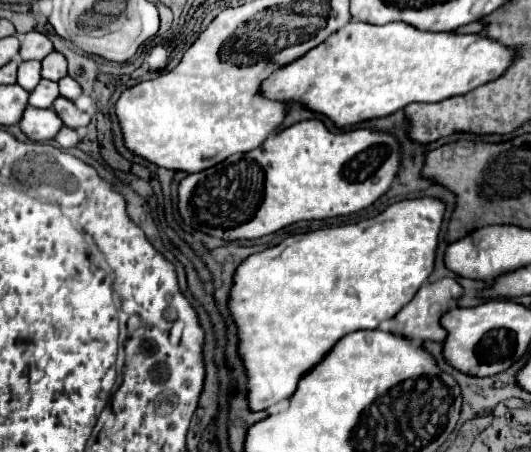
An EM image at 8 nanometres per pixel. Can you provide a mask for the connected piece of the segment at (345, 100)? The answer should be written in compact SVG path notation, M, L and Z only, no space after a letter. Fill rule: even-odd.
M349 21L345 27L329 35L325 43L319 43L289 65L279 67L261 83L259 93L267 99L283 103L301 103L305 109L329 117L337 129L343 129L361 121L391 115L409 103L437 103L441 99L473 91L475 87L503 75L513 57L515 51L483 35L435 35L431 31L415 31L415 27L407 27L405 23L387 23L379 27L361 21Z

